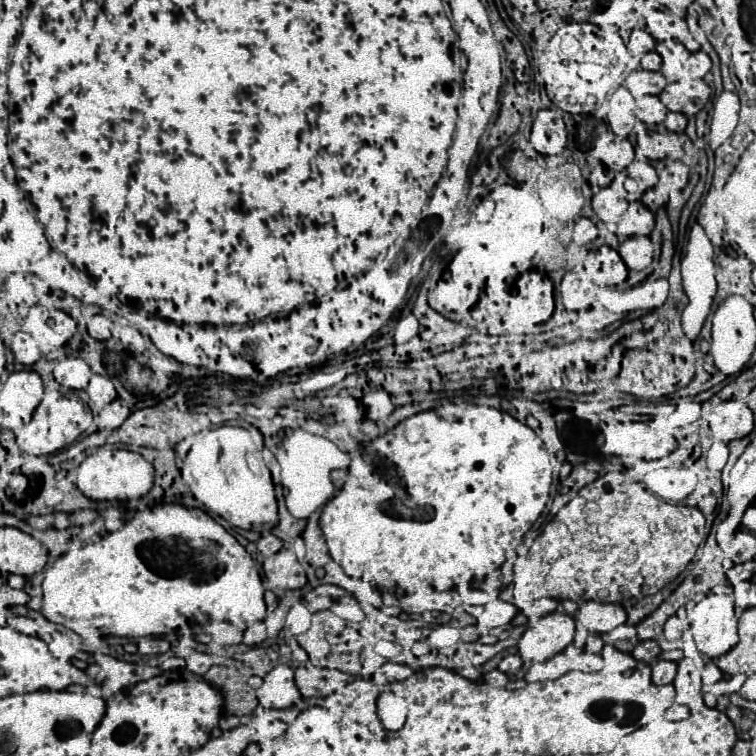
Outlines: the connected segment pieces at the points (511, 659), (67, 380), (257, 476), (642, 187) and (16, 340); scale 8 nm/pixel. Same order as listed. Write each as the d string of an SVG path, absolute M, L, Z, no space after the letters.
M507 654L507 656L499 662L499 670L505 672L505 674L517 674L521 666L523 666L523 660L521 660L521 656L517 656L517 654Z
M75 356L75 360L61 360L55 364L55 380L69 390L85 388L89 378L91 378L91 368L79 356Z
M215 428L193 440L191 452L183 460L181 476L191 494L215 516L223 518L231 526L261 532L263 526L277 524L277 500L267 468L259 466L259 472L253 472L247 454L255 454L247 430Z
M635 160L633 164L627 166L627 174L629 174L629 178L633 178L637 182L637 192L639 194L643 194L645 190L653 188L659 182L657 170L651 164L647 164L647 162Z
M17 332L13 336L11 350L13 350L17 362L21 362L23 366L31 366L31 364L35 364L41 358L41 352L39 352L35 340L29 334L25 334L25 332Z

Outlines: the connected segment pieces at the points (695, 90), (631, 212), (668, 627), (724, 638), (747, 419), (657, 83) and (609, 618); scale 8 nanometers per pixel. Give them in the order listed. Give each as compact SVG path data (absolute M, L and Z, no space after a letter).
M679 80L669 84L661 94L661 102L671 112L681 112L685 116L695 116L701 112L711 96L711 88L703 80Z
M633 202L633 204L629 204L627 212L623 214L623 218L619 222L617 236L619 238L649 236L653 226L655 226L655 222L653 222L653 214L649 212L649 208L643 202Z
M671 616L667 622L665 622L665 638L679 638L681 636L681 622L677 616Z
M707 594L699 604L689 608L689 622L697 626L697 646L711 658L717 658L725 654L729 648L733 648L739 642L737 636L737 618L735 618L735 602L733 596L719 596L719 594Z
M725 400L713 408L709 414L709 424L713 438L731 442L735 438L749 436L755 428L753 410L743 400Z
M647 70L633 72L625 82L625 86L633 92L633 96L647 96L647 94L657 96L665 88L665 84L667 80L659 72L647 72Z
M585 600L585 604L579 608L577 620L585 624L593 634L607 634L615 626L627 624L627 610L621 604Z

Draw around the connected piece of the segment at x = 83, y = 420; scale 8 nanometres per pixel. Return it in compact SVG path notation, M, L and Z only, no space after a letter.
M59 396L55 400L41 400L29 424L19 430L17 446L27 454L55 454L67 446L71 446L91 424L91 412L85 410L81 398Z

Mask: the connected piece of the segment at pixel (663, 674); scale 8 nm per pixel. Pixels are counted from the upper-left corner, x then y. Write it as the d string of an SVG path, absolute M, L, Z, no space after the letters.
M657 660L653 664L653 682L655 684L669 684L677 674L677 662L673 660Z

